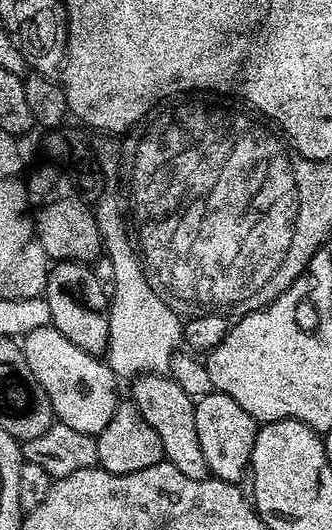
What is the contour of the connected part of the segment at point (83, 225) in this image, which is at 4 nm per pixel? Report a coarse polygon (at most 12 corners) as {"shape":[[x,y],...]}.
{"shape":[[55,166],[26,177],[35,237],[52,261],[103,252],[92,205]]}

